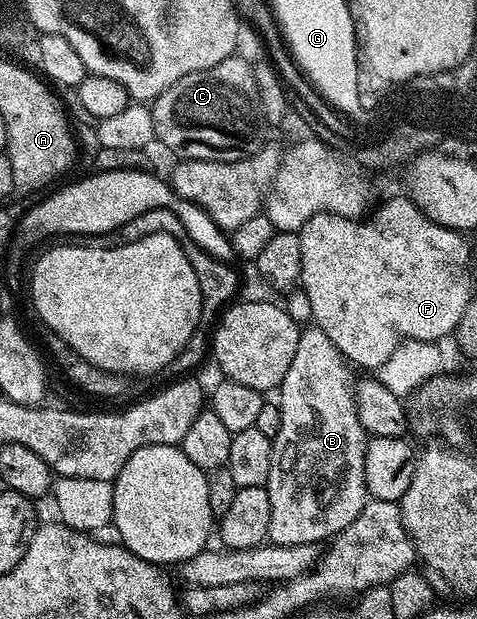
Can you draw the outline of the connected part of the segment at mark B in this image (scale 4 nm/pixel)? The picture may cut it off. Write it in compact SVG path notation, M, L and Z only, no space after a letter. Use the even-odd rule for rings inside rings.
M316 326L306 327L295 349L291 370L283 378L279 389L281 425L273 442L269 497L271 498L271 526L269 540L274 544L320 545L337 536L363 510L367 503L365 490L365 446L367 434L357 413L354 381L349 381L350 365L331 338Z

